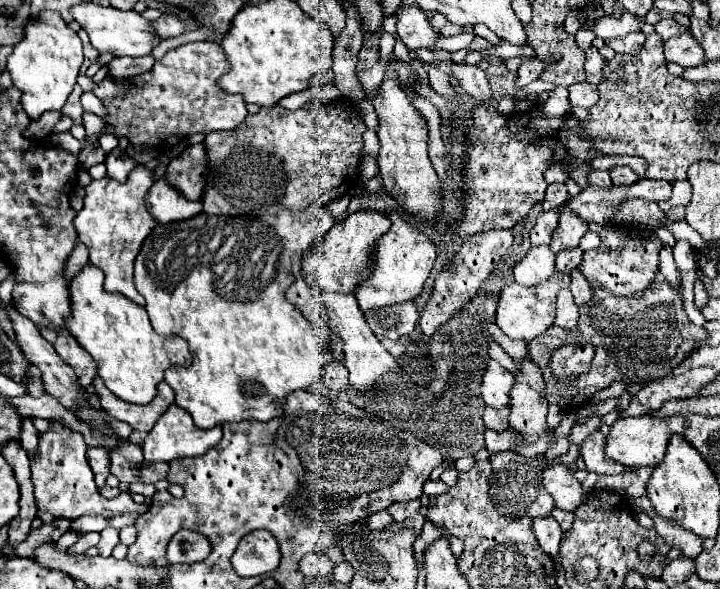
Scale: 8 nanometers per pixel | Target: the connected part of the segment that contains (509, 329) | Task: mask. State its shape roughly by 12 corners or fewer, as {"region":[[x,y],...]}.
{"region":[[570,276],[502,288],[496,326],[530,342],[554,324],[556,294]]}

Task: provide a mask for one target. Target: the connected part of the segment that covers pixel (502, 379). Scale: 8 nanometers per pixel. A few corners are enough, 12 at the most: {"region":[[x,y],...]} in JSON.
{"region":[[494,358],[484,364],[482,398],[492,408],[510,404],[514,376]]}

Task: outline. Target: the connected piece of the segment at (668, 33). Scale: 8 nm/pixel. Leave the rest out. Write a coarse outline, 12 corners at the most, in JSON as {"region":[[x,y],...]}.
{"region":[[662,18],[654,26],[664,40],[690,32],[674,18]]}

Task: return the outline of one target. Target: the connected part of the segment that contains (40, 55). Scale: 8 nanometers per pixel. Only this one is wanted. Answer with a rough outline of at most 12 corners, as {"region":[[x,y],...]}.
{"region":[[58,12],[28,18],[8,56],[32,120],[60,110],[82,44]]}

